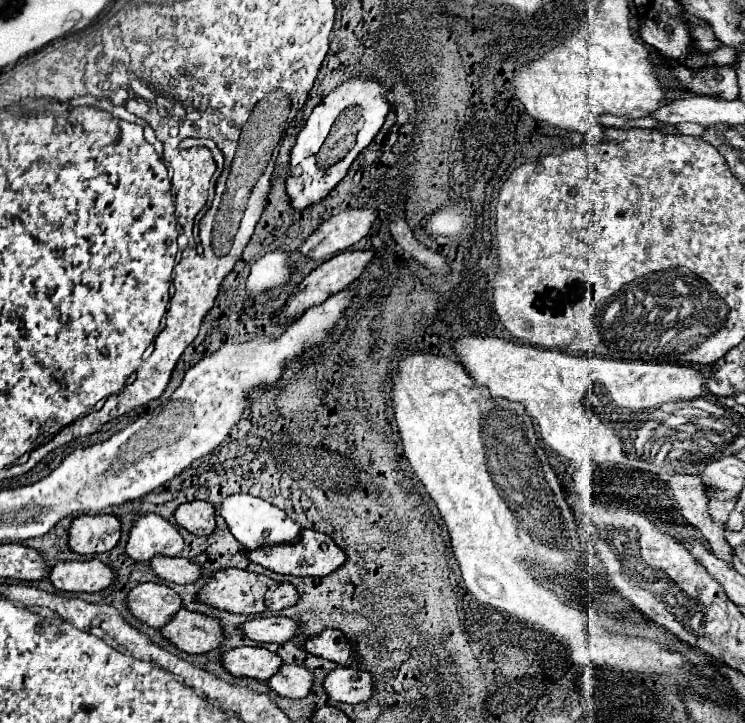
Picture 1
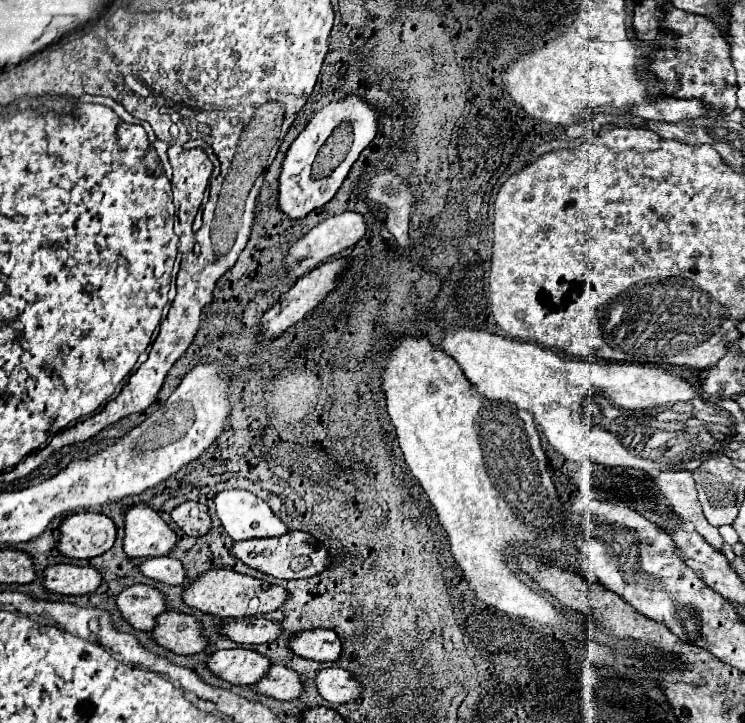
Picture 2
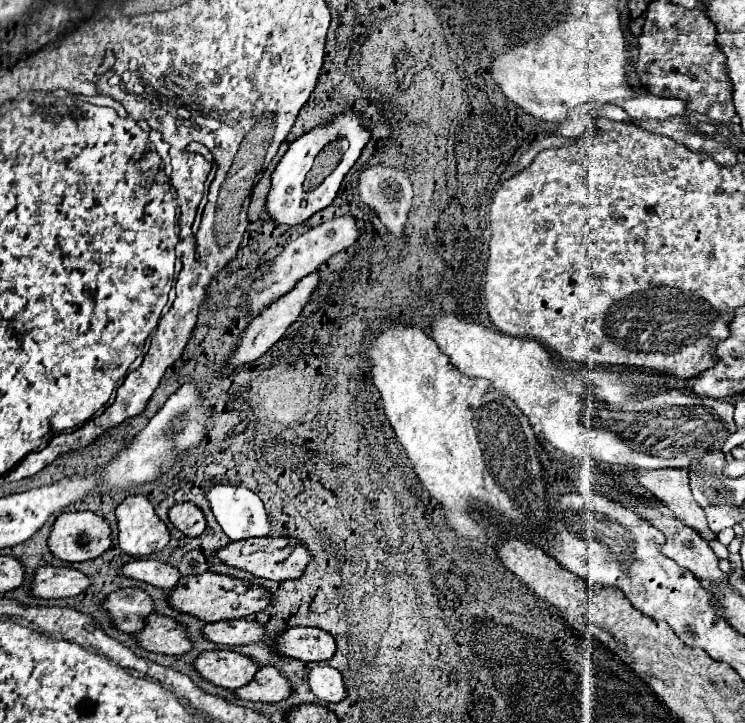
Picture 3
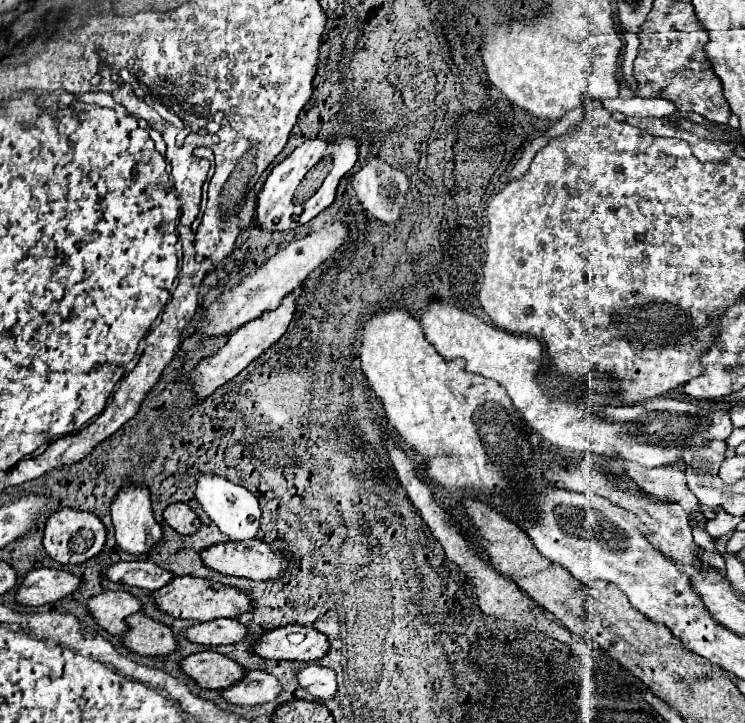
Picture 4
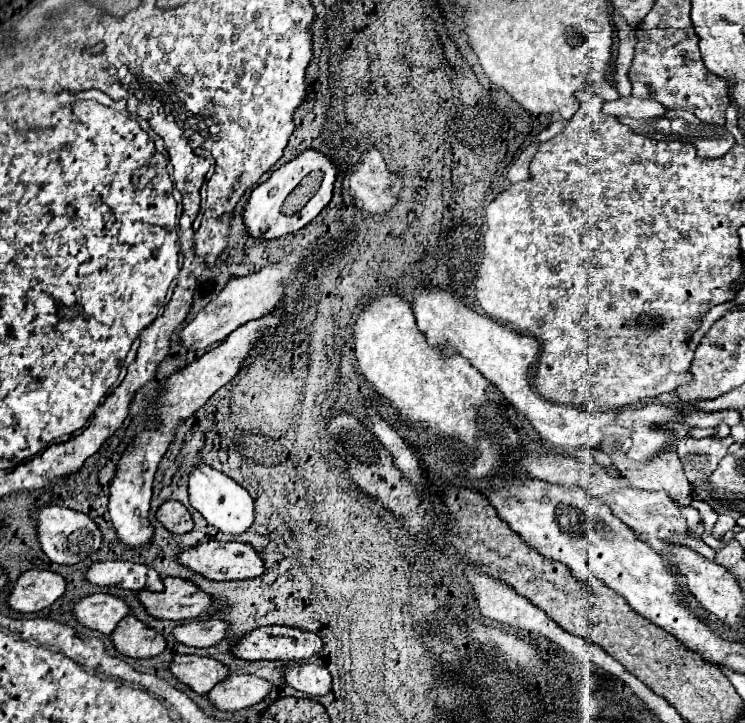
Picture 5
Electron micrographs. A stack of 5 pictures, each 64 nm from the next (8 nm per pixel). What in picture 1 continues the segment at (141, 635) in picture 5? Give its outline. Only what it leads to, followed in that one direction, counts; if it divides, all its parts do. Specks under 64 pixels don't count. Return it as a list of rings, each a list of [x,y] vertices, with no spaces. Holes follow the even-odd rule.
[[[180,608],[180,612],[176,612],[172,620],[160,628],[160,632],[166,640],[170,640],[178,650],[186,654],[210,652],[224,642],[218,620],[188,612],[184,608]]]

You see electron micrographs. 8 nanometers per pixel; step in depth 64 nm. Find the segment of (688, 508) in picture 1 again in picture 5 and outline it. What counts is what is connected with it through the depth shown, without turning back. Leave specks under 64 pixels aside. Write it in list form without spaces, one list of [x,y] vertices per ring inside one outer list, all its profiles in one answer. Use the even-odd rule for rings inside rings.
[[[670,444],[662,450],[648,462],[630,460],[620,450],[612,450],[610,458],[614,468],[630,482],[630,486],[644,490],[664,490],[680,506],[688,506],[692,502],[692,486],[684,476],[676,448]],[[662,450],[670,450],[670,454],[664,454]]]

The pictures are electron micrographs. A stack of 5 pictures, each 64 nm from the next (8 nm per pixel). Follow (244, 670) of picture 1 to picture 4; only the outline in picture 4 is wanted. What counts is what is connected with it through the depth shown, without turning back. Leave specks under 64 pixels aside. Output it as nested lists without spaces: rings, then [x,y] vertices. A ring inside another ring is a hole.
[[[198,652],[192,656],[186,656],[180,662],[180,670],[190,676],[200,688],[208,690],[220,690],[228,684],[234,684],[240,680],[242,668],[230,660],[224,654],[218,652]]]

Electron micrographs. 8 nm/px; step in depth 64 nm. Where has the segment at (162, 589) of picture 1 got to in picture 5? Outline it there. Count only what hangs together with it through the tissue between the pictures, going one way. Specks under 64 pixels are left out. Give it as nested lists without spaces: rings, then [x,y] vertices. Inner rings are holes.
[[[92,594],[78,600],[70,614],[86,628],[98,630],[102,634],[110,634],[116,624],[128,614],[128,606],[122,598],[110,594]]]

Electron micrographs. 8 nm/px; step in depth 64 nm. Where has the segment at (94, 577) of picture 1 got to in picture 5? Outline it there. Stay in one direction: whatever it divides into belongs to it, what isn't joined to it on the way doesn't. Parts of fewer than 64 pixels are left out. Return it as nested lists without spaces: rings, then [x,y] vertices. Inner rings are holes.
[[[28,570],[12,586],[6,604],[20,614],[40,612],[54,604],[64,594],[64,588],[62,576],[48,570]]]

